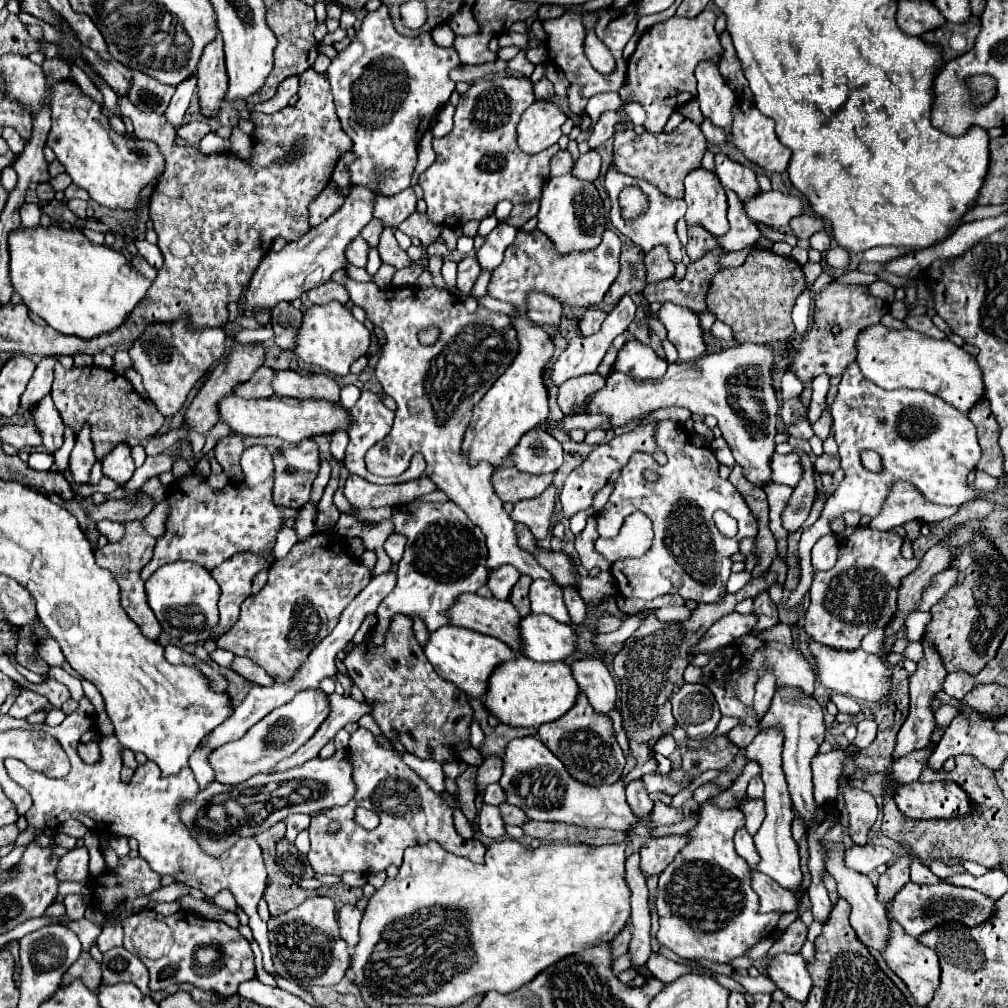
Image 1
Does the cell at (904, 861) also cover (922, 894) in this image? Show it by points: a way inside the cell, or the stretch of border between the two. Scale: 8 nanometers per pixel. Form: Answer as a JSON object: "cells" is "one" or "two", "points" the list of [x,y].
{"cells":"two","points":[[884,904],[887,900],[894,898],[894,895],[898,891],[901,891],[902,887],[904,887],[906,883],[909,883],[911,881]]}

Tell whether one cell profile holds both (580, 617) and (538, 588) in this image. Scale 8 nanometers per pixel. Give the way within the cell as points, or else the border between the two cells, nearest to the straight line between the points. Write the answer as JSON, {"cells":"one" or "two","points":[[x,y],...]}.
{"cells":"two","points":[[562,587],[563,600],[566,604],[568,613],[571,615],[571,620]]}

